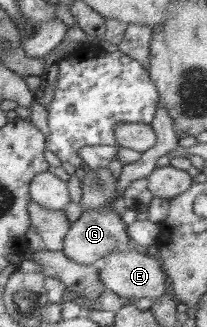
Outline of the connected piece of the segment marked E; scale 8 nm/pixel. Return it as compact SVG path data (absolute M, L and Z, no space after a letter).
M145 250L113 251L97 260L96 264L99 265L100 280L104 283L106 290L112 290L119 296L129 299L147 297L155 302L170 292L169 281L162 271L159 259L145 254Z

